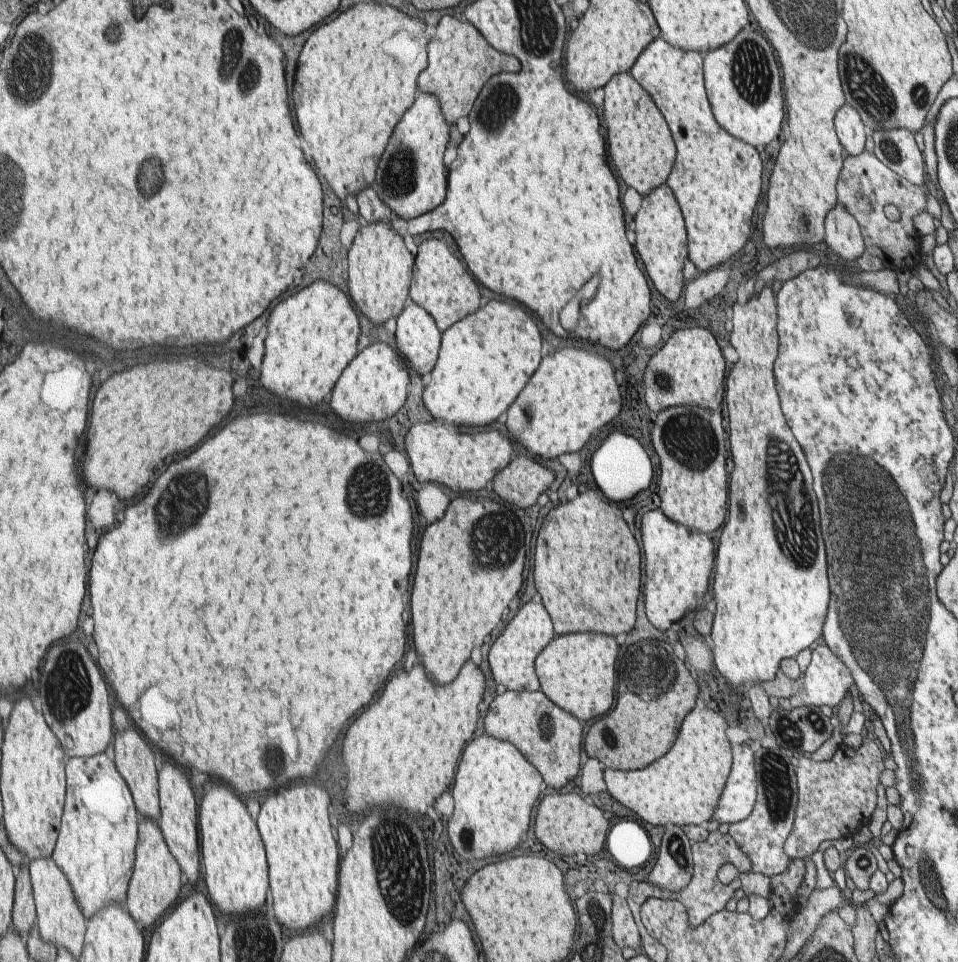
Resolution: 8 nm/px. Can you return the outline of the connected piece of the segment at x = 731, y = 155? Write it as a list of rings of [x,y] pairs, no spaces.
[[[658,37],[646,46],[646,54],[638,57],[629,73],[657,103],[676,139],[677,160],[669,174],[667,185],[676,195],[682,214],[685,214],[690,262],[700,272],[710,272],[713,268],[726,265],[746,244],[750,234],[750,216],[754,214],[754,208],[762,194],[764,166],[762,158],[758,156],[758,150],[730,136],[727,130],[722,130],[717,118],[714,118],[713,108],[710,108],[711,102],[708,102],[709,94],[706,94],[707,90],[704,88],[704,57],[698,52],[678,50],[678,47],[672,46],[666,39]]]

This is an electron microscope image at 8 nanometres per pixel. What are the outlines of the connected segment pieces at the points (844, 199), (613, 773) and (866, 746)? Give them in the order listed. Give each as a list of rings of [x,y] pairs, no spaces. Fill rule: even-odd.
[[[865,150],[859,155],[846,155],[842,170],[838,175],[836,190],[838,204],[844,206],[860,224],[862,236],[864,236],[865,250],[874,255],[880,264],[885,263],[892,269],[909,271],[920,266],[922,263],[921,236],[914,226],[914,218],[917,214],[926,212],[926,208],[928,208],[928,192],[924,184],[918,186],[908,182],[906,178],[888,168],[877,155]],[[889,204],[890,206],[896,206],[900,212],[900,218],[895,222],[887,218],[884,213],[884,206]]]
[[[708,708],[693,709],[685,718],[673,748],[662,758],[635,771],[605,768],[607,791],[614,800],[634,810],[642,820],[654,826],[705,826],[718,808],[718,800],[731,773],[732,752],[726,738],[726,728],[728,724],[720,714]]]
[[[870,734],[862,738],[860,748],[856,748],[856,750],[850,748],[846,743],[842,743],[832,759],[828,761],[817,762],[806,756],[800,756],[799,764],[795,767],[798,786],[795,821],[785,843],[785,853],[788,858],[809,858],[818,850],[822,842],[827,840],[830,842],[830,840],[843,839],[848,842],[858,832],[858,828],[869,824],[872,812],[876,809],[876,786],[880,784],[880,774],[885,769],[882,761],[884,755],[882,746]]]

